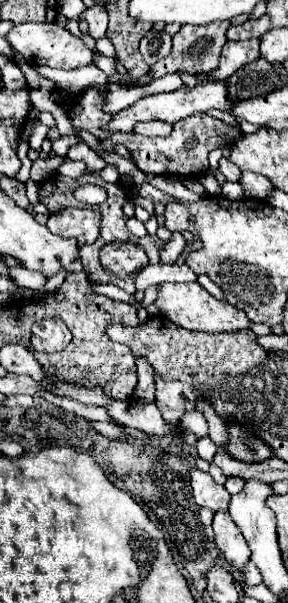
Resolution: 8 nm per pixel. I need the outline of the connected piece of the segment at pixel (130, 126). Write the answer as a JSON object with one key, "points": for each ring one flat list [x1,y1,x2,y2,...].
{"points":[[200,76,200,86,196,88,182,88,182,90,174,90,174,92,162,92,162,94,154,94,154,96,146,96,142,100,138,100,136,104,132,104,130,108,120,110,118,114,114,114,114,118,106,124,106,132,114,134,114,132,134,132,134,124,138,122,148,122,148,120,160,120,160,122,178,122,184,120,190,114,196,112,206,112,206,110,222,110,234,116,234,110,226,98,226,84,224,82,208,82,206,76]]}

